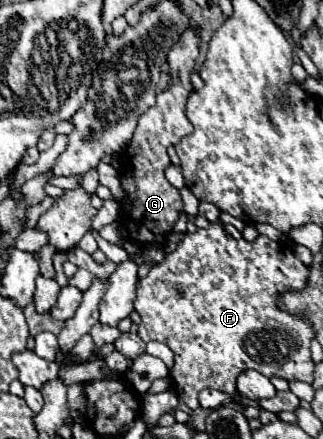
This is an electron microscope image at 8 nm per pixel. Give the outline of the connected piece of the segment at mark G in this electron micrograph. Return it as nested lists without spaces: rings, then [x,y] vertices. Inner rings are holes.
[[[190,28],[182,34],[178,44],[168,52],[172,82],[166,90],[158,92],[156,106],[148,108],[138,118],[138,126],[134,130],[132,142],[120,158],[118,176],[122,182],[122,190],[130,200],[128,204],[122,206],[122,226],[126,230],[126,236],[130,240],[136,240],[140,246],[162,244],[166,240],[166,234],[174,228],[178,214],[182,210],[180,190],[166,180],[164,170],[170,166],[170,158],[166,150],[170,146],[176,146],[180,138],[192,132],[192,124],[186,118],[186,102],[192,92],[190,72],[194,68],[194,58],[198,58],[198,44],[200,42],[194,30]]]

